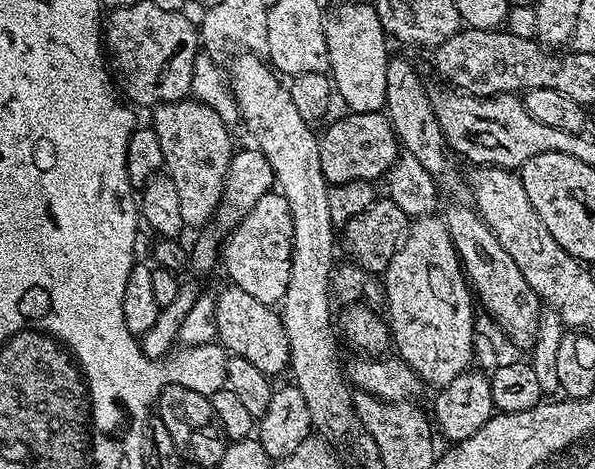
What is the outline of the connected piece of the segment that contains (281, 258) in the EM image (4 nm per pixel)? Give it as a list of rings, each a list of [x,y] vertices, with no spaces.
[[[272,190],[261,197],[236,228],[230,229],[221,245],[221,268],[227,271],[226,279],[230,283],[246,290],[257,302],[275,306],[289,286],[292,250],[293,218],[289,214],[289,202],[285,202],[278,190]]]

